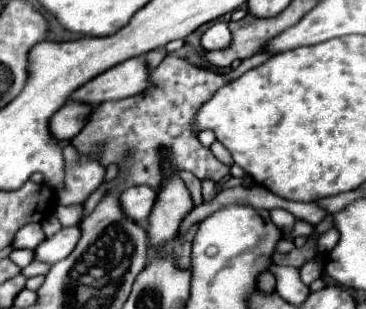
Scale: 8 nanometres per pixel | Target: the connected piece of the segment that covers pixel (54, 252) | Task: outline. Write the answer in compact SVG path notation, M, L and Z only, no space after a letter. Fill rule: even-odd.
M77 225L73 227L63 227L61 231L57 231L53 237L47 237L45 241L41 241L37 247L35 247L35 261L41 261L41 263L57 263L61 259L65 259L73 247L77 245L77 239L79 239L81 231Z

